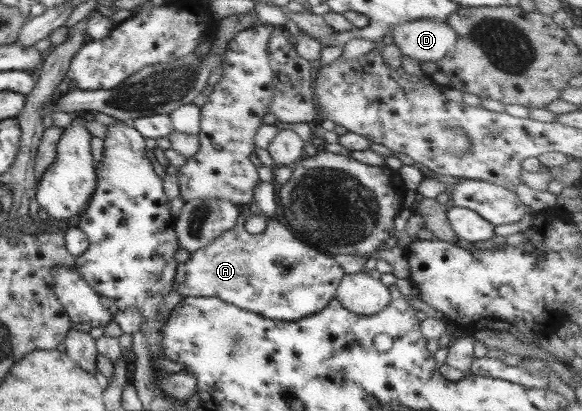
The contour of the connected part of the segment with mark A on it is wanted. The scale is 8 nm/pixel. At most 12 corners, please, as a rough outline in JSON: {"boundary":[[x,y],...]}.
{"boundary":[[266,217],[178,262],[174,292],[262,318],[320,312],[345,274]]}

